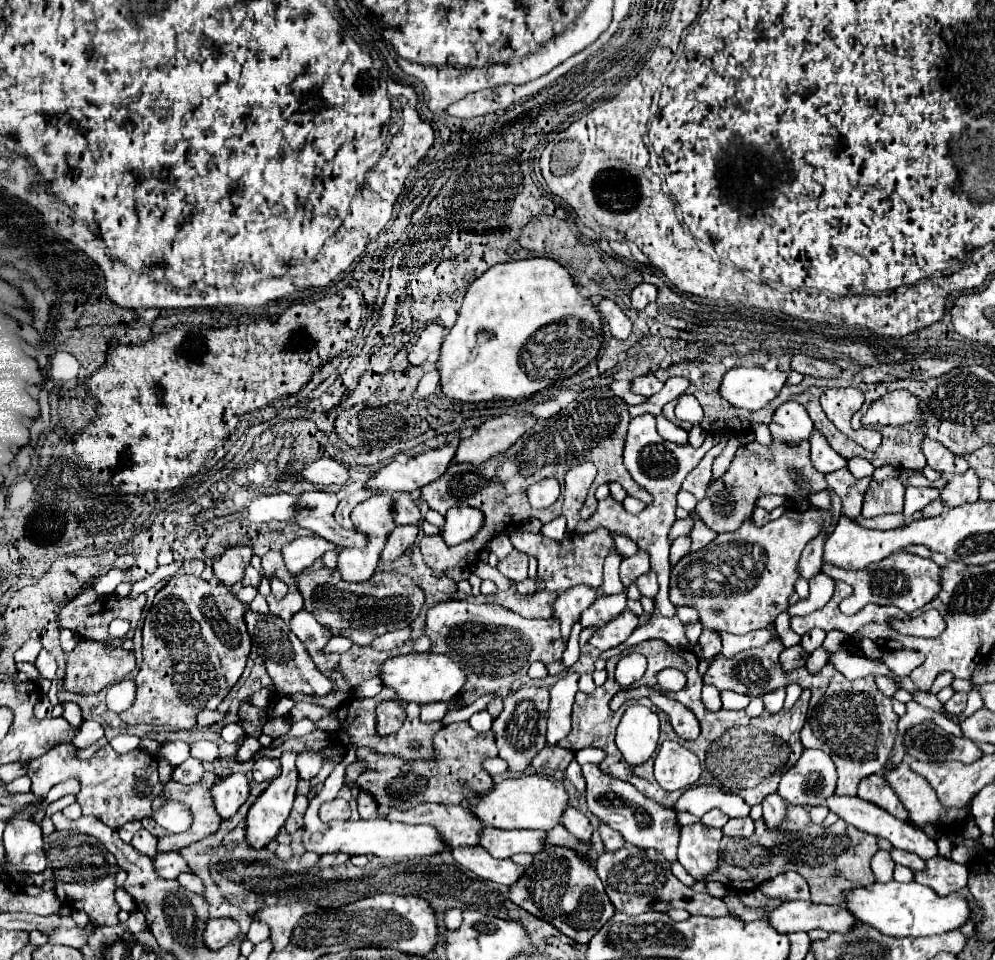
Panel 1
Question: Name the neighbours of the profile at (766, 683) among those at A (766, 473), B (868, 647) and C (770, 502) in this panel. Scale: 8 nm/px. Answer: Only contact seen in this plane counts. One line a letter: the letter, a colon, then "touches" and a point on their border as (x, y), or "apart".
A: apart
B: apart
C: apart

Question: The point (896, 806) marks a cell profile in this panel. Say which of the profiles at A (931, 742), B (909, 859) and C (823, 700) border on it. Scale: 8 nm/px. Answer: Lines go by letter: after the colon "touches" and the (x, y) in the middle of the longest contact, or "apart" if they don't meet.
A: apart
B: apart
C: touches (865, 778)

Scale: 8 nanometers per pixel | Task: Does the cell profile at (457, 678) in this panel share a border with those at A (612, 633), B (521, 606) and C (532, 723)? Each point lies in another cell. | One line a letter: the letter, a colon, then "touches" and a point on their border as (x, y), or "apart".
A: apart
B: apart
C: apart

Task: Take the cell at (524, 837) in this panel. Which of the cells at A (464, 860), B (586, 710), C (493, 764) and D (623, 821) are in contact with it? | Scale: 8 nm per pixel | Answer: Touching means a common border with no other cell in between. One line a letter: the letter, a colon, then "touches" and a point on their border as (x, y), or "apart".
A: touches (492, 855)
B: apart
C: apart
D: apart

